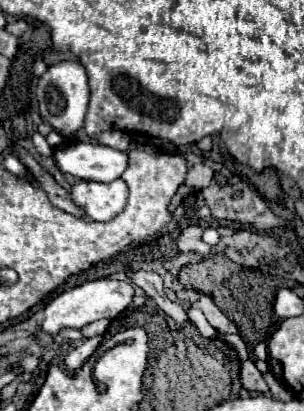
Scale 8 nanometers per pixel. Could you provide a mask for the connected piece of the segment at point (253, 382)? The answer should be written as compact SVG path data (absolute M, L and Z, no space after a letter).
M250 359L242 361L242 365L240 365L240 381L242 381L244 389L248 389L250 393L268 395L268 385L266 385L262 373L258 371L258 367Z

